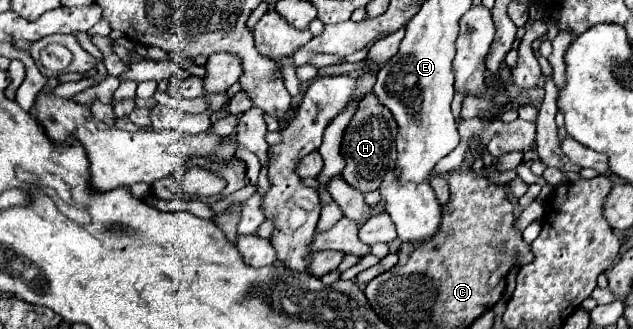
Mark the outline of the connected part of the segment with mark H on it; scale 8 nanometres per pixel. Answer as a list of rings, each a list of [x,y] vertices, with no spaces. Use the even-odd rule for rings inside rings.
[[[368,94],[358,104],[356,114],[352,116],[348,128],[344,130],[344,140],[340,148],[344,156],[344,172],[342,178],[358,188],[362,194],[370,190],[378,190],[384,176],[394,168],[396,164],[396,120],[392,118],[390,110],[378,102],[374,94]]]

